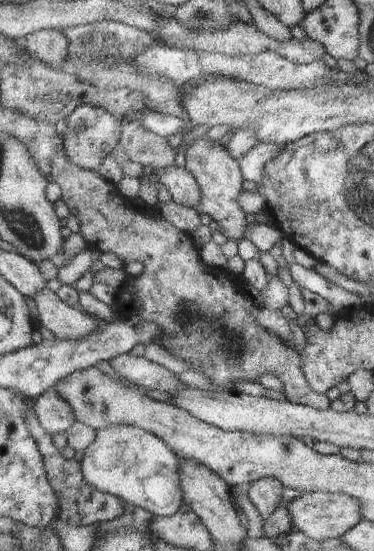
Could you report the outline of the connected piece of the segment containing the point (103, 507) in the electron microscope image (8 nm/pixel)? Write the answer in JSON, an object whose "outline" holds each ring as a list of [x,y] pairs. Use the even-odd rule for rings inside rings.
{"outline":[[[31,400],[31,402],[33,402],[33,405],[31,405],[26,412],[26,416],[28,417],[28,427],[31,429],[33,436],[40,444],[40,449],[44,454],[44,459],[46,462],[46,468],[48,469],[49,478],[52,481],[52,485],[56,488],[57,494],[60,496],[61,510],[59,518],[83,526],[99,525],[100,523],[107,522],[111,523],[112,520],[120,519],[126,513],[126,501],[117,495],[106,493],[99,487],[93,486],[84,476],[82,462],[73,459],[67,459],[65,456],[63,456],[61,450],[55,446],[52,434],[43,426],[43,423],[40,421],[40,417],[36,411],[35,401]]]}

